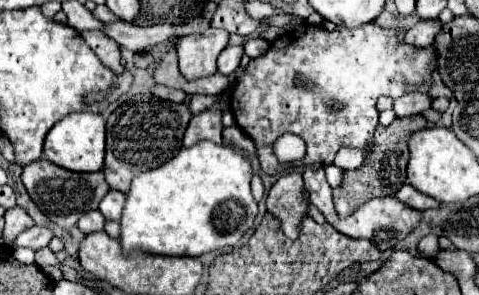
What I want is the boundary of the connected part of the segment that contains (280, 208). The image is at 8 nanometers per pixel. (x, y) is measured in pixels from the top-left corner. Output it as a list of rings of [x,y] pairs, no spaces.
[[[290,173],[282,175],[270,189],[266,197],[266,207],[268,211],[280,219],[282,229],[286,237],[296,239],[298,237],[298,223],[302,215],[306,215],[308,207],[304,201],[304,185],[302,185],[302,175]]]

